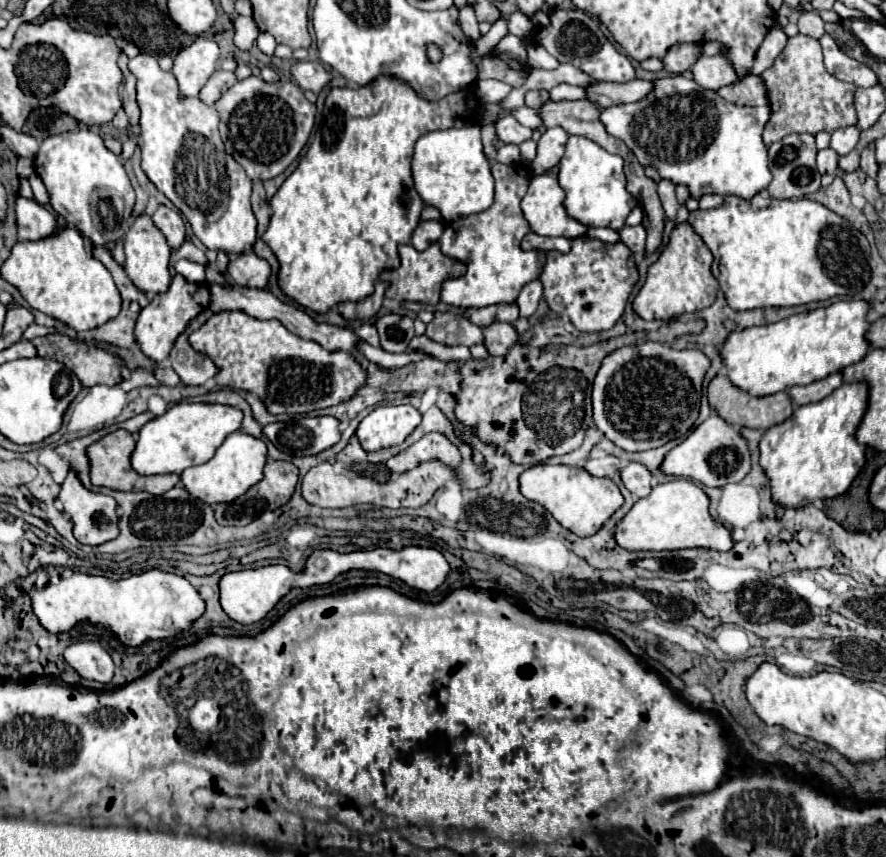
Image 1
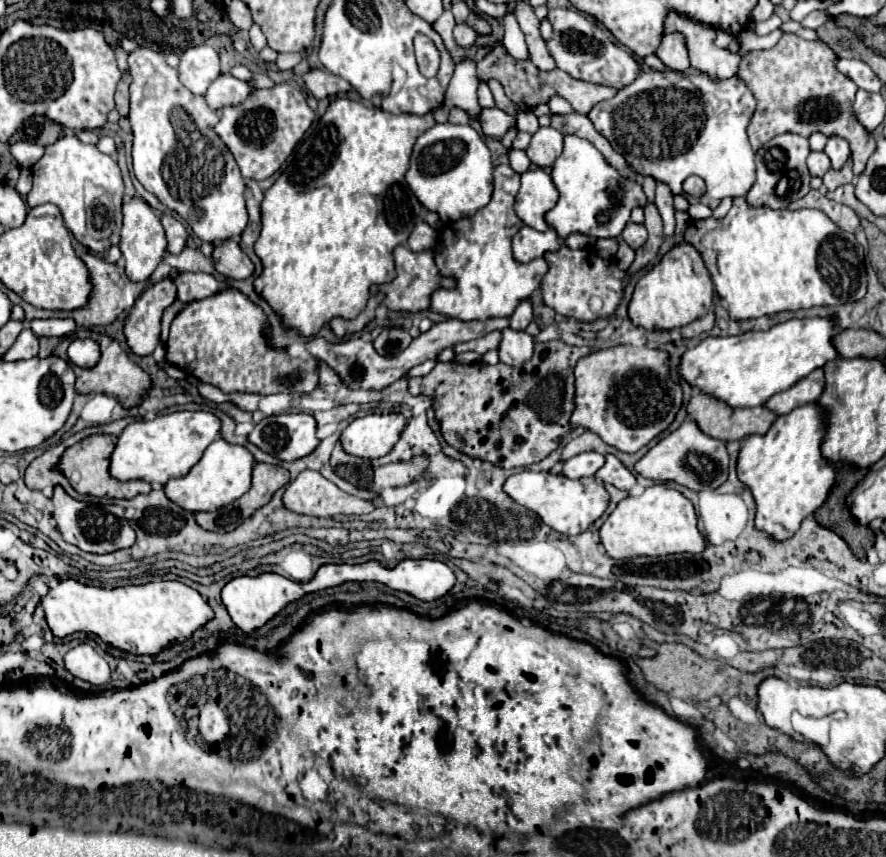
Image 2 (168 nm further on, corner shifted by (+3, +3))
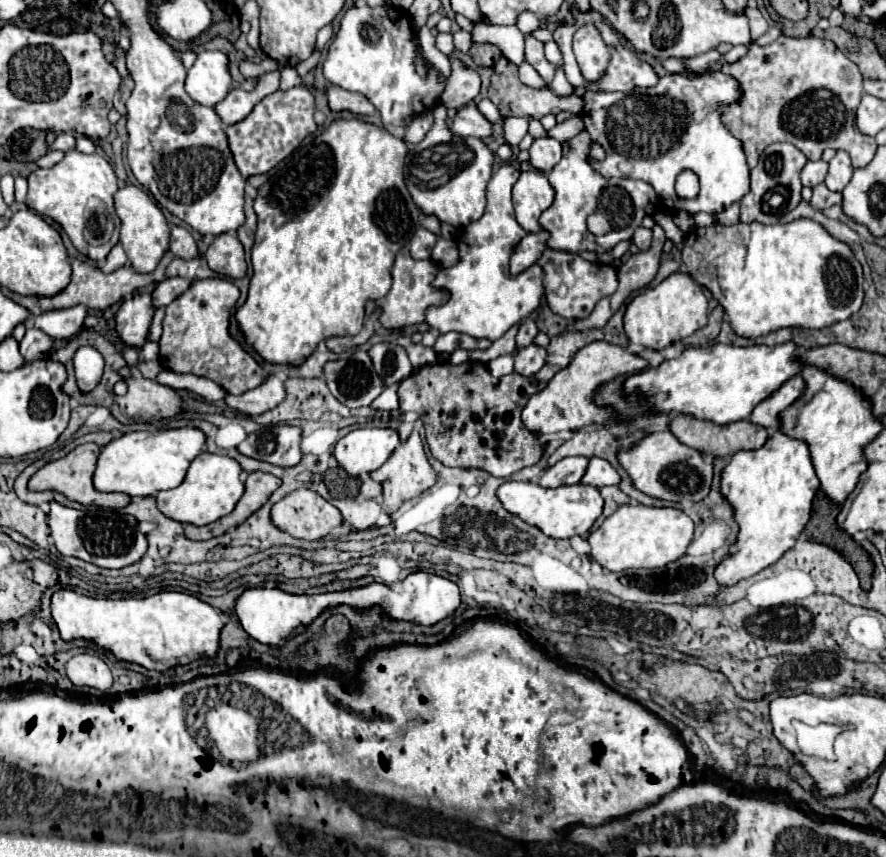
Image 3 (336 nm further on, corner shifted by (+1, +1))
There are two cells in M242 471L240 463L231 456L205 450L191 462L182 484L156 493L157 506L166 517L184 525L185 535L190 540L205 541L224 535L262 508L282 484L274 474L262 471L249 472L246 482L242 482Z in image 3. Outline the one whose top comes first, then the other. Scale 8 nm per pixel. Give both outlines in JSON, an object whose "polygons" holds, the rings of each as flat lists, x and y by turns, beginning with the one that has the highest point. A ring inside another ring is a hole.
{"polygons":[[[205,450,191,462,182,484,176,488,156,493,157,506,166,517,173,518,183,525,206,526,206,524,212,524,230,514,244,494,244,482,240,480,242,471,240,463,231,456]],[[262,471,249,472,244,482,244,494,230,514,206,526,186,524,184,525,185,535,194,541,205,541,224,535,262,508,281,484,282,480,274,474]]]}

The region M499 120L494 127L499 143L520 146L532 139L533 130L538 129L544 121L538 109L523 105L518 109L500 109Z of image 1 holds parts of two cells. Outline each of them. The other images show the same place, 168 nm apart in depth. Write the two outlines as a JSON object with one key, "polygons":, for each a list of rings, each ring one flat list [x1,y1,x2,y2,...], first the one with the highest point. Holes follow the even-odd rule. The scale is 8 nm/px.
{"polygons":[[[523,105,518,109,500,109,498,119,503,119,503,117,508,117,511,115,525,127,530,127,530,129,538,129,541,124,544,124,544,121,541,119,541,116,538,114,538,109,532,107,526,107]],[[508,115,494,124,499,143,520,146,521,143,532,139,533,129,521,125,515,117]]]}

